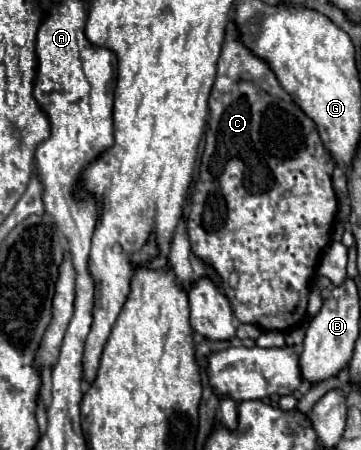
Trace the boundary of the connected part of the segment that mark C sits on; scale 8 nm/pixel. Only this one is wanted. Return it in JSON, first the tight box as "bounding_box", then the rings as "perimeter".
{"bounding_box":[188,22,338,332],"perimeter":[[[234,22],[228,24],[228,36],[226,36],[224,46],[222,46],[222,54],[220,54],[220,60],[218,60],[216,82],[212,86],[208,106],[210,106],[210,122],[208,122],[208,130],[206,130],[206,146],[204,146],[200,174],[198,174],[198,180],[194,184],[194,194],[192,194],[190,214],[188,214],[188,238],[190,238],[192,252],[218,272],[218,276],[222,278],[222,290],[232,304],[234,316],[242,324],[254,324],[254,326],[258,326],[260,330],[266,330],[266,332],[268,330],[280,330],[280,332],[290,330],[290,328],[294,328],[294,326],[298,326],[306,320],[306,306],[308,306],[312,278],[314,278],[314,272],[316,272],[316,266],[318,266],[318,256],[332,240],[330,238],[332,236],[332,226],[334,226],[336,212],[338,212],[338,202],[336,202],[336,194],[332,190],[332,180],[330,180],[330,172],[334,170],[332,156],[324,148],[324,144],[318,136],[316,124],[292,102],[290,94],[286,90],[282,90],[280,82],[276,80],[276,76],[268,68],[268,64],[264,60],[256,58],[242,42],[238,42]]]}

